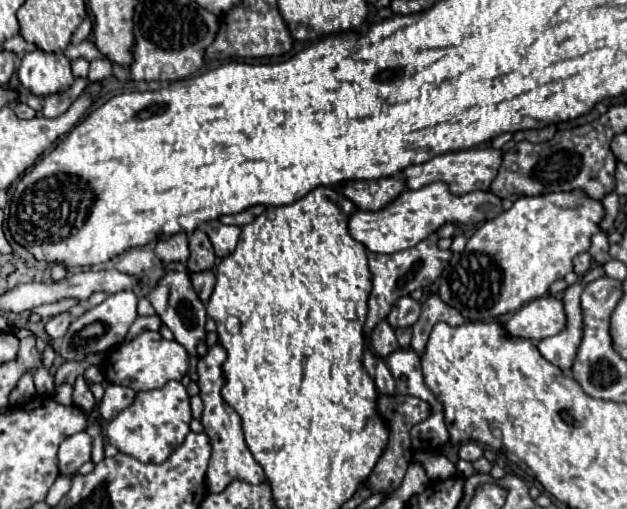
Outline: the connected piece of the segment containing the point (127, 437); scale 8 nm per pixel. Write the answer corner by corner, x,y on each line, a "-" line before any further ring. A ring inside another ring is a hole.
167,382
163,388
139,392
135,402
109,422
107,438
121,454
133,456
139,462
161,464
183,444
191,430
191,418
189,394
185,392
185,386
181,382

